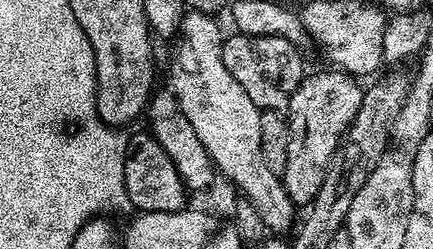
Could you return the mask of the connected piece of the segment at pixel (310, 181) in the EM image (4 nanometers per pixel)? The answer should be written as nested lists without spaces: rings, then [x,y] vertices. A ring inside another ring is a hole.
[[[329,71],[333,72],[306,75],[289,97],[289,141],[283,183],[285,193],[297,206],[307,206],[313,201],[315,194],[319,194],[319,186],[323,186],[333,151],[339,146],[341,135],[349,128],[349,123],[353,121],[361,105],[362,85],[357,85],[360,83],[348,72]]]

